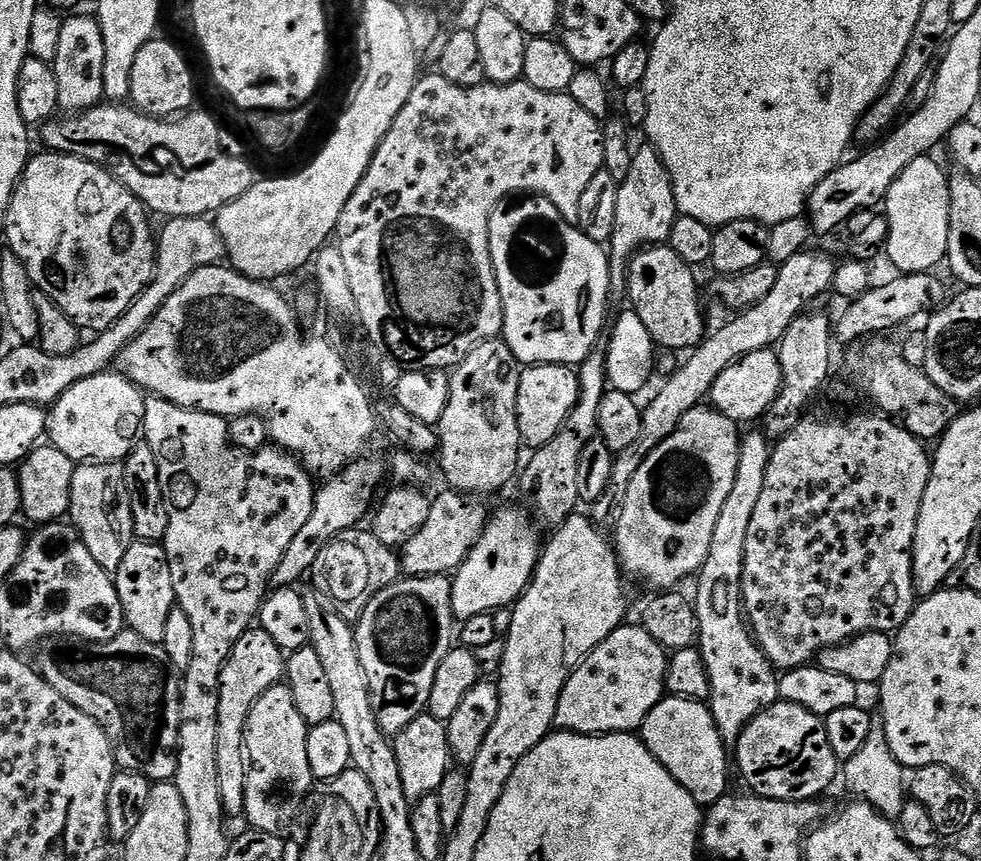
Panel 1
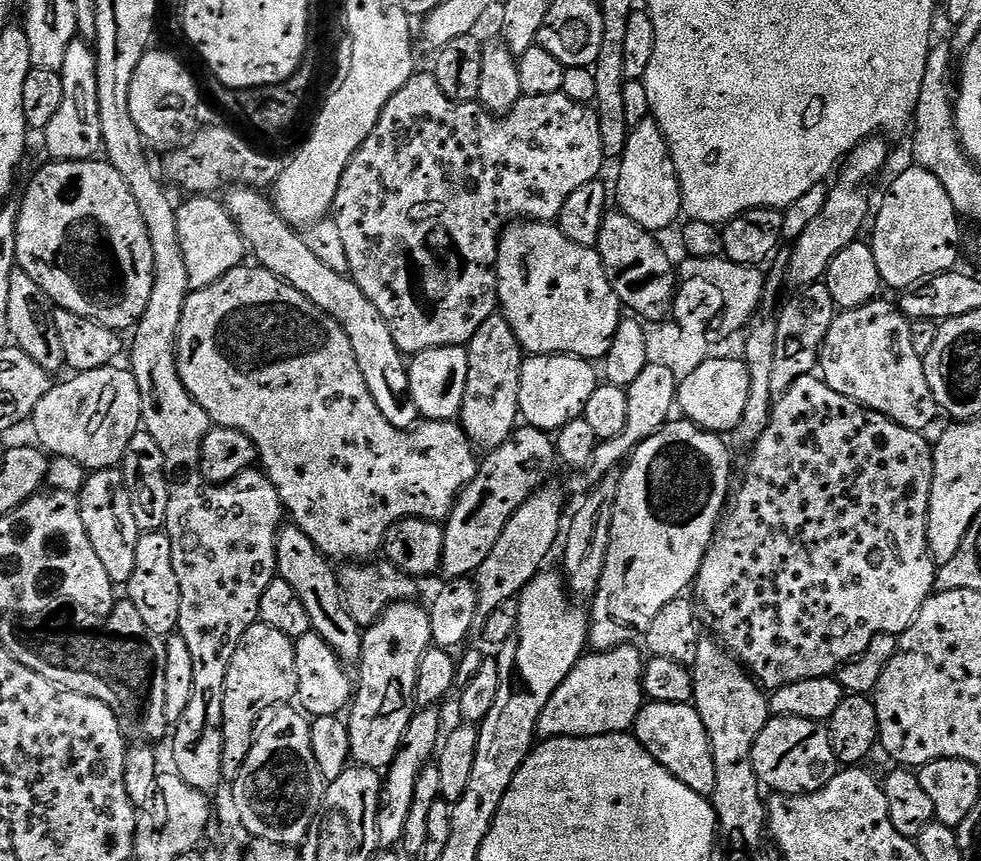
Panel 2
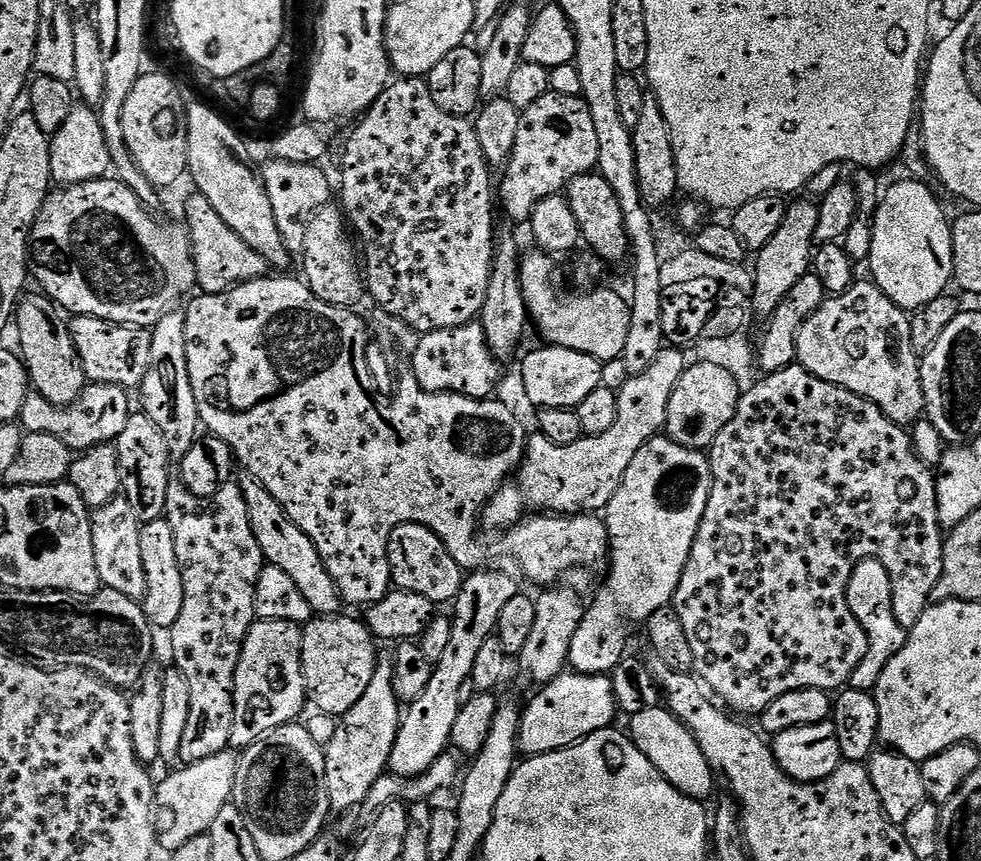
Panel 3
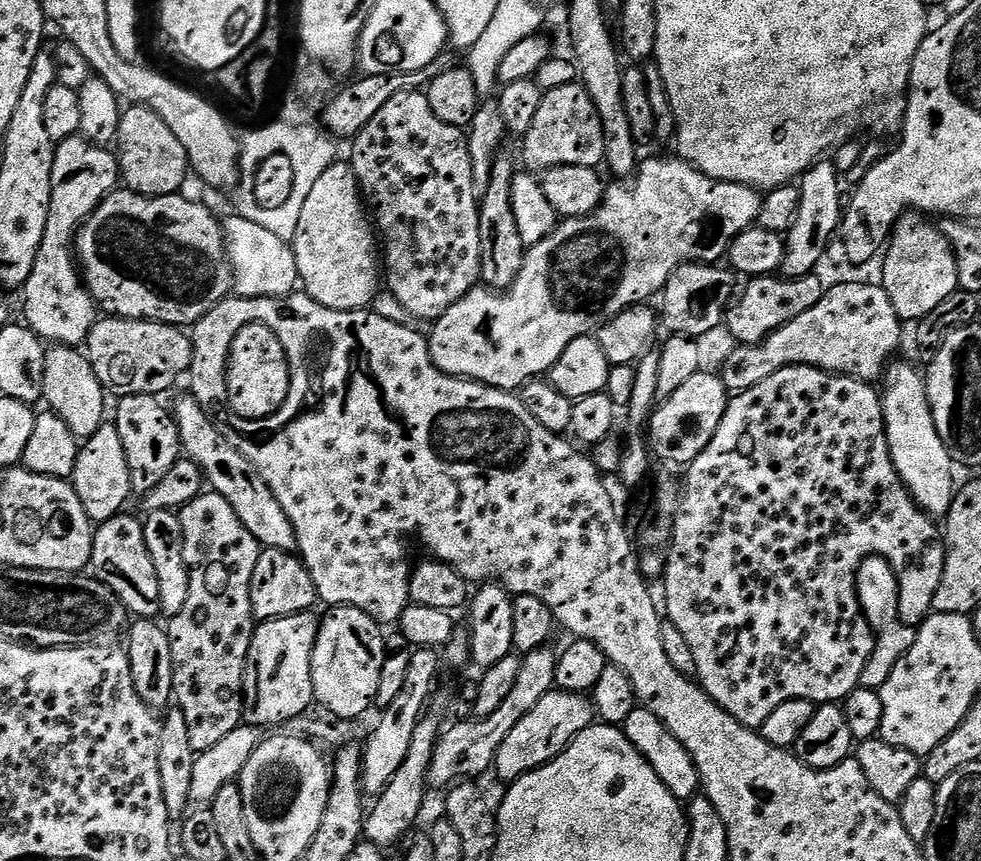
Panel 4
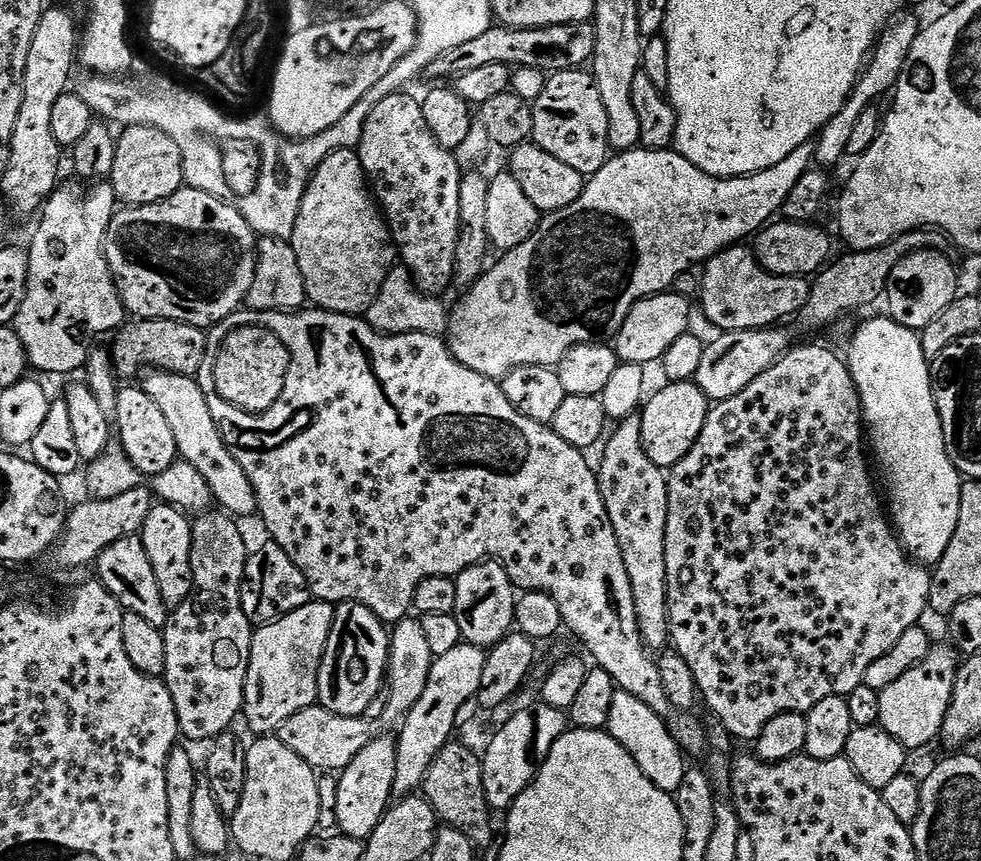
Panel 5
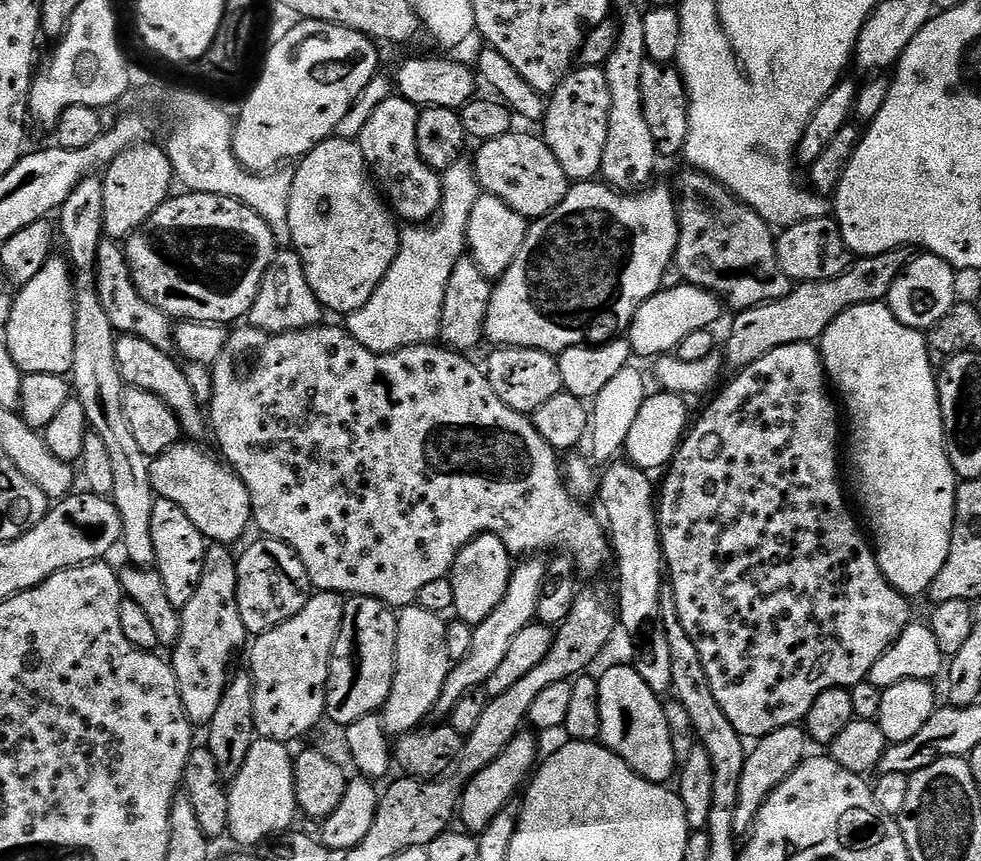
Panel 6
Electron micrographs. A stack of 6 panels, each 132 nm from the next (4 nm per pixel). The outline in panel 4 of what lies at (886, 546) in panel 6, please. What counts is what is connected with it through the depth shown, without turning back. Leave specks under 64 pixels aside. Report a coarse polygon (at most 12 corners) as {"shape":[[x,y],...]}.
{"shape":[[893,363],[882,380],[892,461],[919,508],[943,518],[954,465],[925,377]]}

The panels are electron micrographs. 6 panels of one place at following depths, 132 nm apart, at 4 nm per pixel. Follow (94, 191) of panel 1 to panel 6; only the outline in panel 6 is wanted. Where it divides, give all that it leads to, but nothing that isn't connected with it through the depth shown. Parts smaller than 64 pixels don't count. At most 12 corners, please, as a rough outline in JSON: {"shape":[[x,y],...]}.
{"shape":[[184,190],[123,241],[173,321],[243,321],[278,251],[241,200]]}

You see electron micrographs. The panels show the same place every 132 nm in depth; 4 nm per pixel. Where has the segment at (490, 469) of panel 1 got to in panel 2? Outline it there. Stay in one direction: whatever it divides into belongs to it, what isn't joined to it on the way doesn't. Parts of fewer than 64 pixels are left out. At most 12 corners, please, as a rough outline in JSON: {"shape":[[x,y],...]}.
{"shape":[[502,314],[466,347],[458,423],[477,449],[518,427],[526,356]]}

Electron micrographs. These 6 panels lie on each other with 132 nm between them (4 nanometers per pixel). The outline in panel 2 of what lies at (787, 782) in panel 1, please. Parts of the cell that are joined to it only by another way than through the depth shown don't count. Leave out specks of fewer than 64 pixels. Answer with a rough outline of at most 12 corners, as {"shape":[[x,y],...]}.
{"shape":[[772,716],[754,742],[761,785],[822,790],[838,771],[827,727]]}

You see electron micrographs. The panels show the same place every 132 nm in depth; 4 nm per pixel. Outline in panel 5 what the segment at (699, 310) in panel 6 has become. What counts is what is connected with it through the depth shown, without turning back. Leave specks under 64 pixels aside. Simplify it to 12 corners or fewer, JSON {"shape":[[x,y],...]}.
{"shape":[[658,292],[614,338],[619,363],[663,361],[689,335],[689,297]]}

